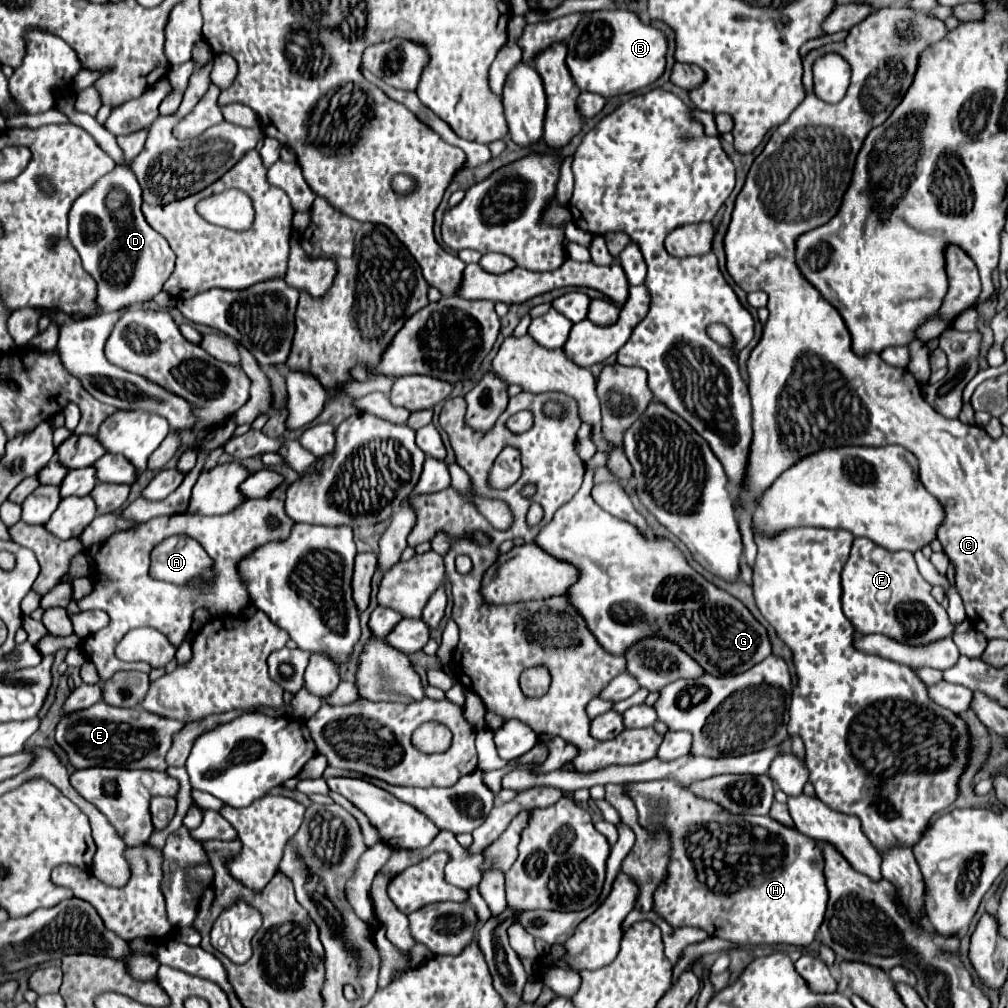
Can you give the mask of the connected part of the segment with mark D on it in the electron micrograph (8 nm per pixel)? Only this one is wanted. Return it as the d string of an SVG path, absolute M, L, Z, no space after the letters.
M117 163L113 171L97 179L91 189L87 189L83 195L75 199L73 209L69 213L67 237L81 255L85 271L97 281L99 313L117 311L129 305L141 305L153 299L161 291L161 285L167 281L175 267L175 253L171 251L169 243L145 221L141 213L141 189L135 175L125 163Z

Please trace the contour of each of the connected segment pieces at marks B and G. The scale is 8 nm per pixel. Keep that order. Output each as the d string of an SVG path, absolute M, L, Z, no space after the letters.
M627 9L593 11L583 17L567 39L567 47L567 67L575 85L581 91L597 93L607 99L647 87L665 69L667 43L663 33L641 23L641 19Z
M587 471L583 487L553 515L545 527L541 527L535 537L535 545L545 549L545 553L557 561L575 567L577 581L567 589L567 601L577 609L587 623L587 629L605 651L623 655L627 645L633 645L637 639L647 635L667 635L673 637L673 641L679 641L679 645L683 645L683 649L687 649L687 653L691 653L691 657L695 657L703 669L715 677L745 673L771 655L771 643L765 627L753 619L749 609L739 599L717 589L705 577L695 573L673 543L665 539L647 539L639 535L633 525L627 525L625 521L619 521L599 509L589 495L591 487L593 471Z

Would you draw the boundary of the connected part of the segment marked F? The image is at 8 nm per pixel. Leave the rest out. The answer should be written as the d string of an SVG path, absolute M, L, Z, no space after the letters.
M859 537L853 541L851 555L841 571L841 603L843 613L849 617L855 631L881 633L899 643L907 643L913 647L929 645L955 633L971 631L971 623L951 623L947 611L941 603L937 603L931 595L931 585L921 577L915 557L909 551L887 551L867 537Z

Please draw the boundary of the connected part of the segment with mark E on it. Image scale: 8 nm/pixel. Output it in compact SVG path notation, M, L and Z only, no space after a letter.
M105 701L95 703L89 709L61 713L57 723L57 743L67 751L69 761L75 769L87 767L125 767L125 769L157 769L165 771L165 755L173 745L175 735L183 729L181 721L153 715L145 709L121 709L107 705Z

